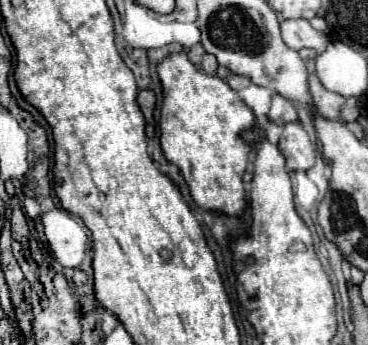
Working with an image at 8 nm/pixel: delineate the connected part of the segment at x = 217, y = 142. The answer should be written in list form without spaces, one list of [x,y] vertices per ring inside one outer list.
[[[183,53],[169,55],[161,61],[157,73],[165,95],[159,129],[167,161],[181,169],[199,207],[229,217],[241,217],[247,207],[243,173],[253,151],[253,145],[241,135],[255,127],[255,113],[223,79],[201,73]]]

